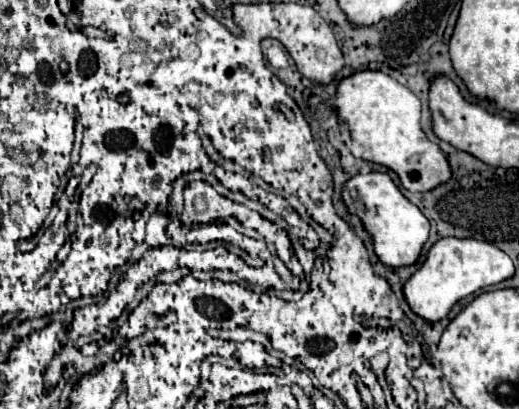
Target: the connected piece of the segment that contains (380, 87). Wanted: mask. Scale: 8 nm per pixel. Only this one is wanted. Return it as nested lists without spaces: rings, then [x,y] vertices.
[[[361,70],[341,78],[335,92],[335,110],[339,128],[349,132],[347,146],[351,154],[391,168],[399,176],[403,188],[427,192],[435,188],[435,184],[447,180],[449,164],[445,154],[421,132],[419,98],[395,78],[373,70]]]

